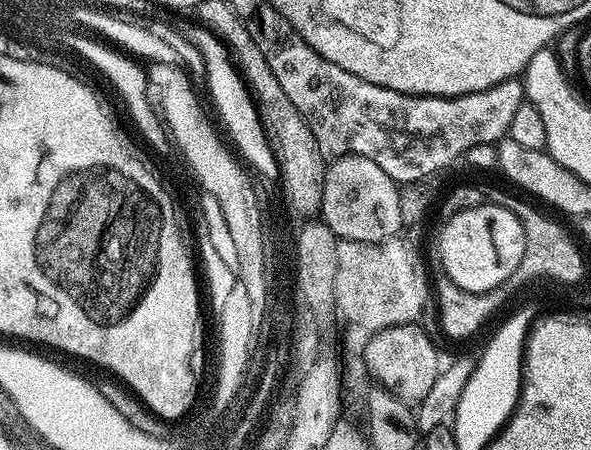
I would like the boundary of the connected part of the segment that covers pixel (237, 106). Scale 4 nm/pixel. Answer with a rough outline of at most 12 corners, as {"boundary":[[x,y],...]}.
{"boundary":[[197,23],[180,32],[203,56],[208,97],[233,148],[277,178],[250,90],[226,46]]}

